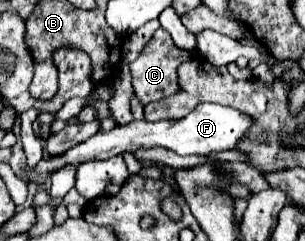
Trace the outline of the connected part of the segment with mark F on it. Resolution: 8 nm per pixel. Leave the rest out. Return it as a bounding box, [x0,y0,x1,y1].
[20,103,254,185]

